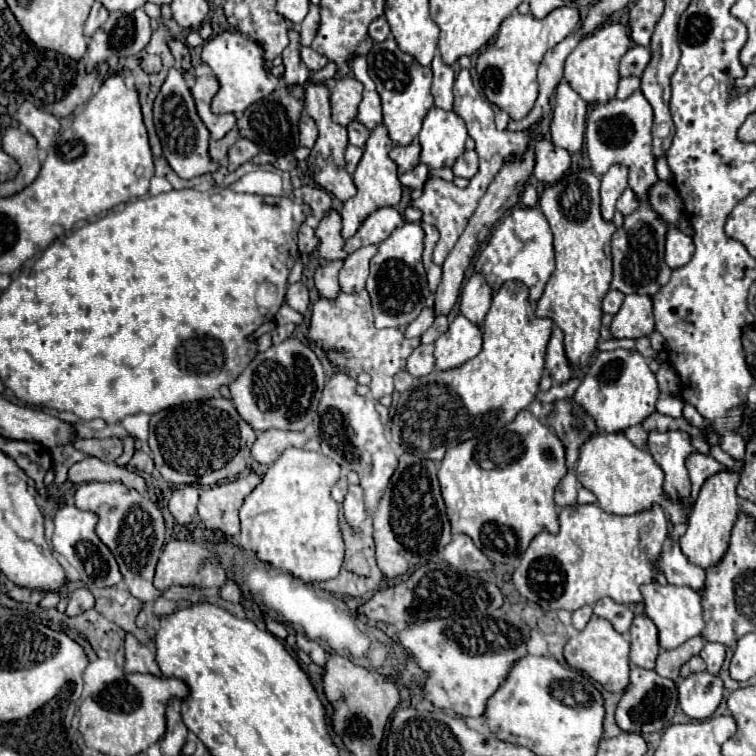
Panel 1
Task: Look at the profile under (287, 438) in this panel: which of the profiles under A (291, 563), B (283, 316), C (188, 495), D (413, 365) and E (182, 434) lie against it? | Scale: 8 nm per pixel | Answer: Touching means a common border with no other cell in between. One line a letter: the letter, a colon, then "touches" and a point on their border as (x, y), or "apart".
A: touches (282, 453)
B: apart
C: apart
D: apart
E: touches (252, 445)

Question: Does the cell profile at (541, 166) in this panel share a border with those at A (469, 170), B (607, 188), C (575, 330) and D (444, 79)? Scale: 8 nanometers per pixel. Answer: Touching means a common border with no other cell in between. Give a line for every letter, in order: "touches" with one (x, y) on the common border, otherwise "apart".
A: apart
B: apart
C: touches (560, 178)
D: apart

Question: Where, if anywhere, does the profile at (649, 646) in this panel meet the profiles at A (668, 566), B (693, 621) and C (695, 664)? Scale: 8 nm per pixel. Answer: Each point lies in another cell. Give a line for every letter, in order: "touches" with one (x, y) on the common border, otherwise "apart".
A: apart
B: touches (656, 628)
C: apart

